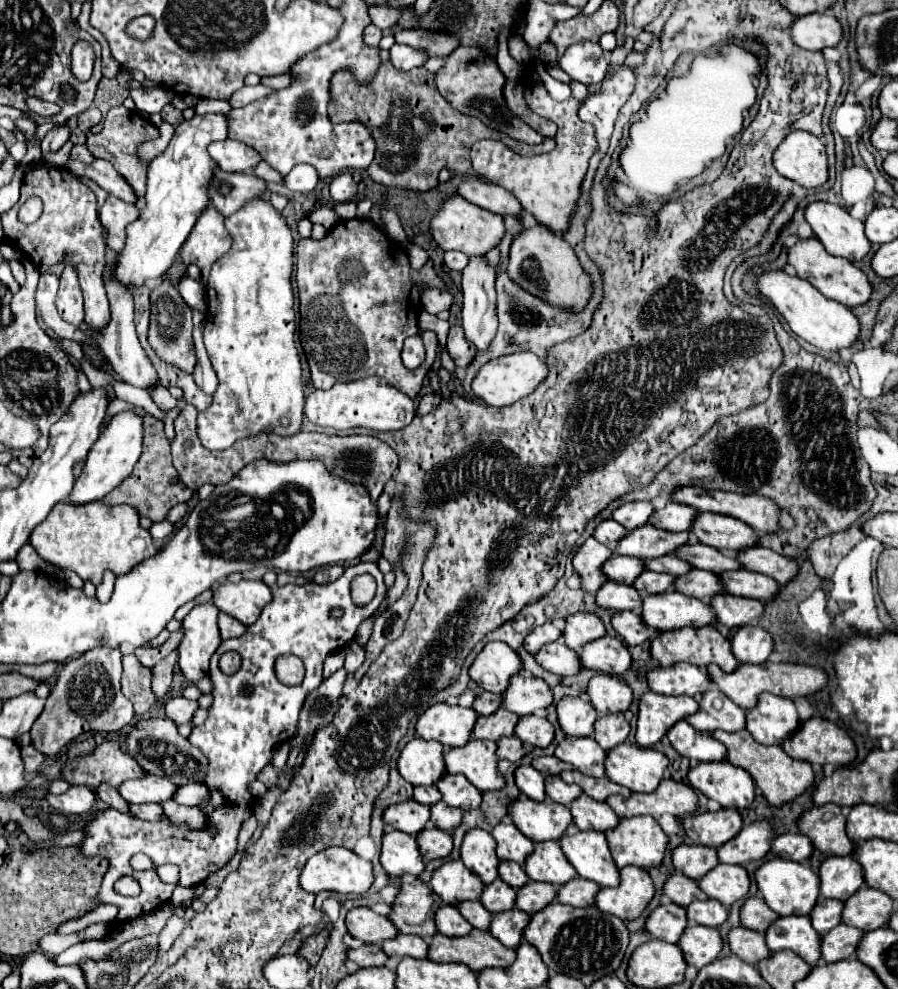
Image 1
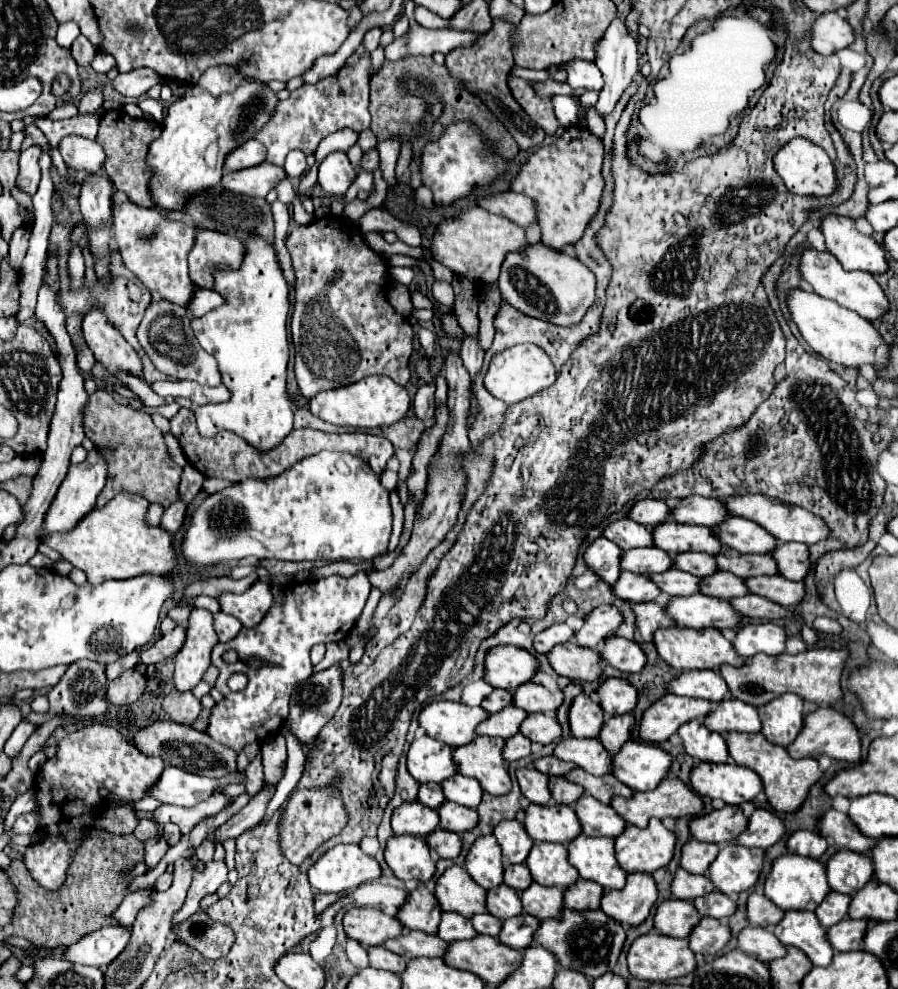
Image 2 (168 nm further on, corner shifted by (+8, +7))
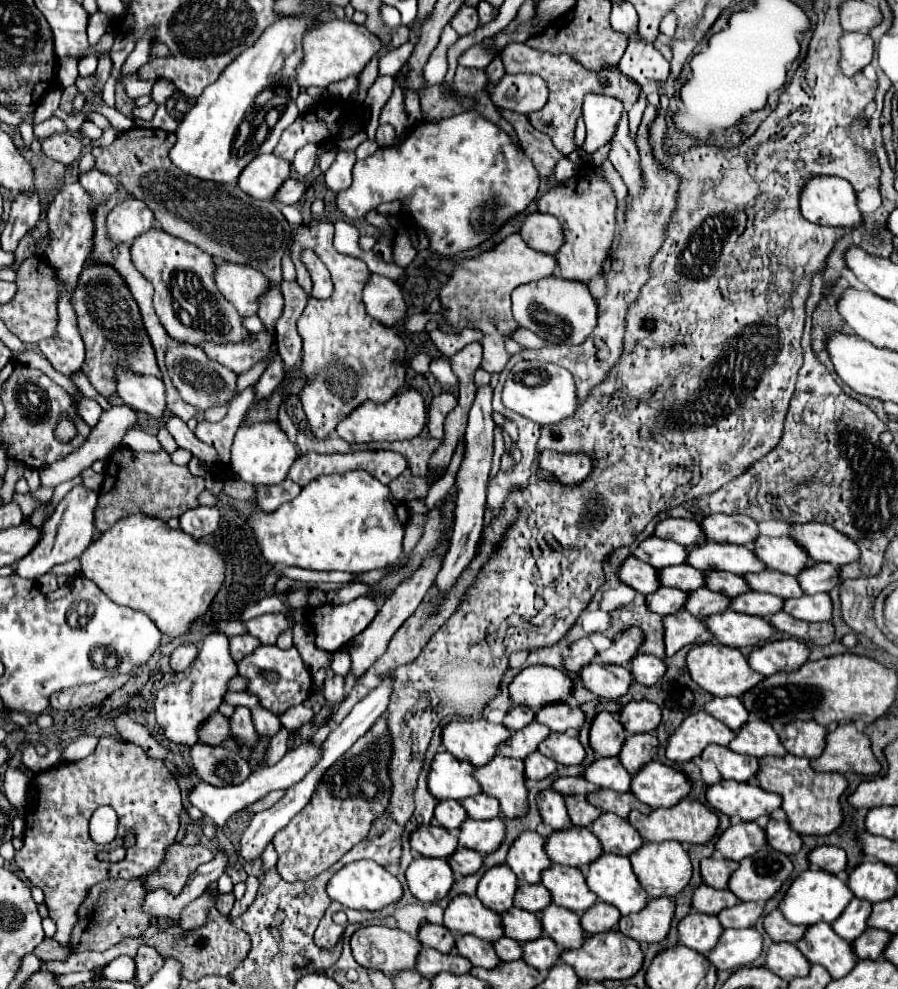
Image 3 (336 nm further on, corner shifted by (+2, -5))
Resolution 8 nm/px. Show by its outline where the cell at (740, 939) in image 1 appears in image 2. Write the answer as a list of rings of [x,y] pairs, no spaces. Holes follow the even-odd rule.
[[[747,926],[739,934],[739,950],[761,962],[771,962],[787,954],[787,948],[781,942],[777,942],[775,934],[761,926]]]

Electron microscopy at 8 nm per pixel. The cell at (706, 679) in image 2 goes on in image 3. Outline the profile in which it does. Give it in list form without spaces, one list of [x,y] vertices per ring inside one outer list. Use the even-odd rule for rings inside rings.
[[[733,696],[711,698],[711,702],[707,702],[707,706],[705,706],[705,712],[715,716],[717,720],[725,722],[731,730],[739,730],[739,726],[747,722],[745,706],[741,704],[739,698],[733,698]]]

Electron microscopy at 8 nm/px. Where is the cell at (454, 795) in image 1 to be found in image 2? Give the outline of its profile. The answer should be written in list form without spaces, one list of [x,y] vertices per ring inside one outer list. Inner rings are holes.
[[[461,774],[457,778],[449,778],[449,782],[441,782],[441,788],[443,788],[447,800],[457,802],[461,806],[469,806],[469,808],[477,808],[483,798],[481,784],[469,776],[461,776]]]

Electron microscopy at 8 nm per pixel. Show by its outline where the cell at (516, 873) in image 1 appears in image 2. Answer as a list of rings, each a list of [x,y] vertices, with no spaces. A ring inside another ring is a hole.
[[[507,866],[505,868],[505,884],[511,886],[513,890],[525,890],[531,886],[531,882],[533,878],[527,866]]]

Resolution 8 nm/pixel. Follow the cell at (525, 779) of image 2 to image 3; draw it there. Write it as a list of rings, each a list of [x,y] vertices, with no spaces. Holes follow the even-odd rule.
[[[553,788],[539,792],[537,808],[539,808],[539,814],[541,814],[543,822],[549,824],[553,830],[563,830],[563,828],[571,826],[563,796],[559,792],[555,792]]]

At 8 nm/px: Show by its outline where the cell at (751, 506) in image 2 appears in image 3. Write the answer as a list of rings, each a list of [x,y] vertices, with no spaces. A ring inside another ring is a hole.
[[[807,522],[807,524],[791,524],[789,534],[813,562],[829,562],[835,566],[843,566],[859,560],[859,548],[845,534],[827,524]]]

